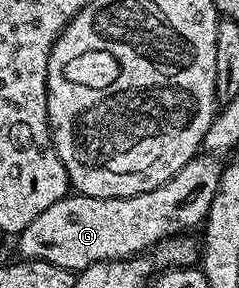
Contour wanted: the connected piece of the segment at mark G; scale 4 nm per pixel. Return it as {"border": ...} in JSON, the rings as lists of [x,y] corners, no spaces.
{"border":[[[211,156],[190,158],[185,168],[181,168],[181,172],[174,174],[168,182],[149,192],[141,192],[137,196],[94,198],[75,192],[57,200],[53,208],[45,208],[45,212],[41,212],[41,216],[37,216],[37,220],[33,220],[29,228],[25,228],[17,235],[18,257],[33,262],[57,264],[66,270],[78,272],[98,262],[112,262],[118,258],[133,258],[142,255],[167,238],[191,232],[195,225],[198,227],[206,219],[209,208],[213,204],[213,196],[219,187],[221,166],[215,162],[218,161]]]}

